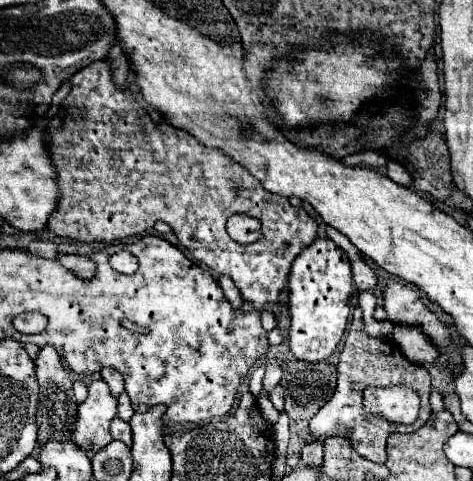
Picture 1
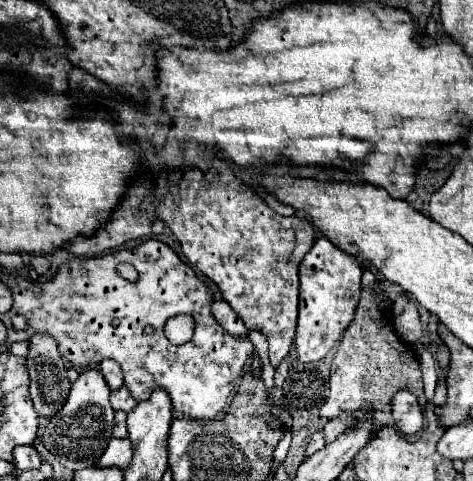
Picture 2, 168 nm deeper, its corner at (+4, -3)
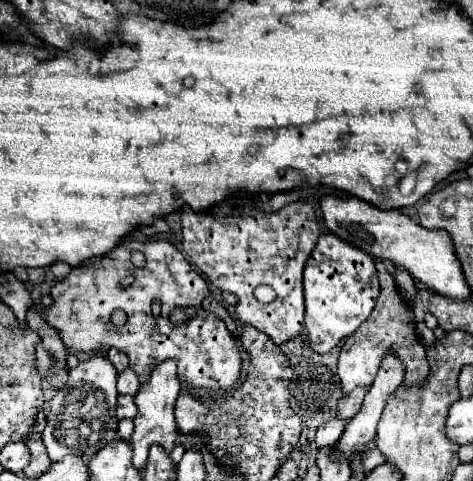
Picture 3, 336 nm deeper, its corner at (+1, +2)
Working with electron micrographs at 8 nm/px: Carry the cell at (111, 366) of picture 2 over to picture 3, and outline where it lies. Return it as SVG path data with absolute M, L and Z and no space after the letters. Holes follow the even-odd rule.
M111 347L109 351L107 351L107 357L109 357L109 361L115 365L115 369L121 373L127 365L129 365L129 359L127 359L127 355L123 353L123 351L119 351L119 349L115 349L115 347Z

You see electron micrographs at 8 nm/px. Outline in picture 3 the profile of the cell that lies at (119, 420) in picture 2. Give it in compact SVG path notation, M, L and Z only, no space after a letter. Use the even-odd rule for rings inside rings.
M119 395L117 397L117 417L123 419L123 417L129 417L133 419L137 415L137 407L135 407L135 401L131 395Z

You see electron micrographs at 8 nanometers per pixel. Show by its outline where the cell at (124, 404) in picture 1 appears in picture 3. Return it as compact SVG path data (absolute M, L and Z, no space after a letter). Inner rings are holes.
M129 367L119 373L119 377L117 377L117 389L123 395L125 393L127 395L135 395L139 391L139 379L137 379L137 375Z

